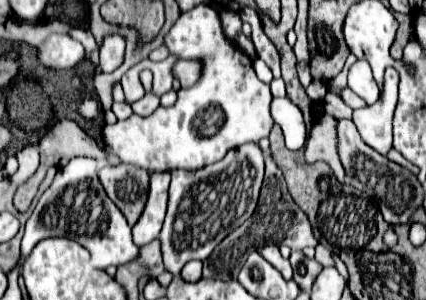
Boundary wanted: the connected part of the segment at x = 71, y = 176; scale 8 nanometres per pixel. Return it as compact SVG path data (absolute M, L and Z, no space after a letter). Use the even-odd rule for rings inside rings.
M73 158L67 166L57 170L53 184L43 192L25 224L19 268L23 266L37 242L55 236L65 236L85 246L91 254L93 266L101 270L105 270L107 266L127 264L131 262L131 258L135 258L135 254L139 254L139 248L133 244L131 238L131 226L123 218L121 210L111 202L111 198L107 198L107 192L103 190L97 172L99 162L93 158Z

